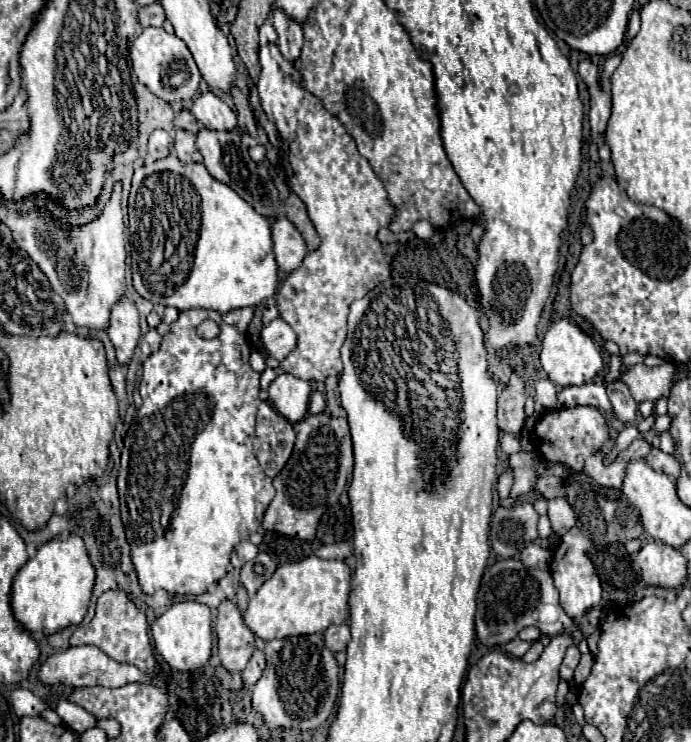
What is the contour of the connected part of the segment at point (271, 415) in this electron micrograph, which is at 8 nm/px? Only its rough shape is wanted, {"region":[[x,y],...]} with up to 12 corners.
{"region":[[262,401],[254,453],[268,477],[282,471],[296,433]]}

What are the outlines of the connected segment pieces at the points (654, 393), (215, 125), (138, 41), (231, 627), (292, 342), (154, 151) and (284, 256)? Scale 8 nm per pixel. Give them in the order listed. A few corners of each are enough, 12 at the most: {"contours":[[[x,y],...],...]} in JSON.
{"contours":[[[674,365],[646,367],[620,373],[640,401],[668,397]],[[212,91],[192,105],[200,125],[236,129],[236,113]],[[146,27],[132,71],[160,99],[196,95],[202,75],[180,37]],[[232,601],[214,629],[222,667],[242,673],[256,645]],[[276,317],[262,329],[268,355],[282,361],[296,347],[296,333]],[[156,129],[148,139],[146,159],[170,155],[172,135]],[[284,215],[272,221],[276,263],[290,273],[308,253]]]}

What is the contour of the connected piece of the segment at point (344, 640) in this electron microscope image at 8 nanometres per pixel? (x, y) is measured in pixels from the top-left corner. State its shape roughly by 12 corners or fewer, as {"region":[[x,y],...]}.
{"region":[[348,623],[330,625],[324,641],[334,653],[350,643]]}

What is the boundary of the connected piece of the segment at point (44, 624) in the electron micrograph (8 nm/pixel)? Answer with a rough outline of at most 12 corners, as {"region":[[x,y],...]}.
{"region":[[78,535],[38,547],[10,607],[30,633],[80,625],[96,571]]}

